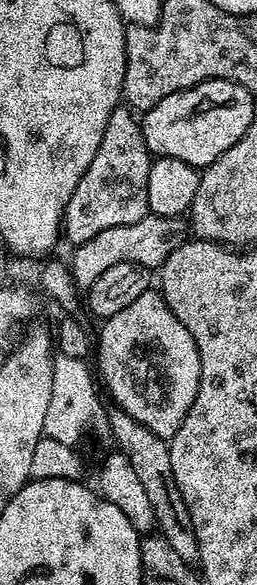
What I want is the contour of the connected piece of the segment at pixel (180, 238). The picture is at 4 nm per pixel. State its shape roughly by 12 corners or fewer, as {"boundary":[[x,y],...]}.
{"boundary":[[148,212],[74,246],[85,292],[112,264],[154,272],[187,240],[185,217]]}

